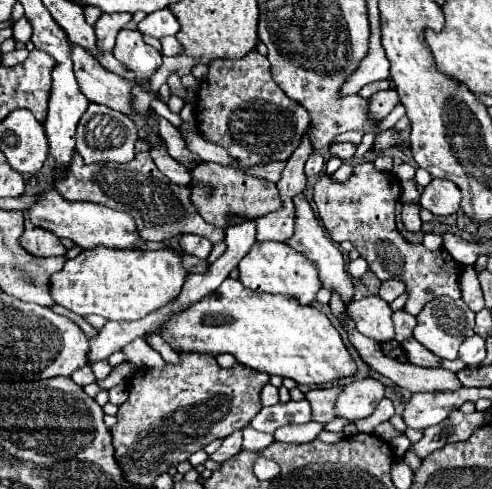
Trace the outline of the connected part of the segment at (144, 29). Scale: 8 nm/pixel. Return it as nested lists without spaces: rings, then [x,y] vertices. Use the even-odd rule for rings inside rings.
[[[159,9],[155,13],[149,13],[141,23],[139,23],[139,31],[141,33],[149,33],[153,37],[165,37],[165,35],[177,35],[177,31],[181,29],[177,17],[173,17],[173,13],[169,9]]]

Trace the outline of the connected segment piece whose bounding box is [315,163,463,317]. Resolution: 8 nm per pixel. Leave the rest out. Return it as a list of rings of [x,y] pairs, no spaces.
[[[373,163],[355,165],[353,175],[345,183],[333,183],[329,175],[321,175],[315,185],[315,205],[319,217],[335,243],[351,241],[355,249],[367,259],[369,269],[377,275],[379,281],[399,279],[407,287],[405,311],[417,315],[425,303],[449,295],[451,299],[461,297],[459,277],[463,265],[457,263],[447,249],[429,251],[423,245],[411,245],[403,239],[395,223],[395,203],[401,195],[399,181],[389,171],[375,169]]]

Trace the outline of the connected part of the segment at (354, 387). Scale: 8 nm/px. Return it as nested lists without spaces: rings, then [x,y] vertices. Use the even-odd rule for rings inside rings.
[[[361,379],[349,383],[335,401],[335,415],[347,421],[369,417],[385,397],[385,387],[377,379]]]

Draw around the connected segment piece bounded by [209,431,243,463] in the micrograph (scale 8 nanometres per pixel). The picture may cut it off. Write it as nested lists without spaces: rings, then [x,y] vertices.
[[[235,431],[223,441],[223,446],[215,453],[209,455],[209,459],[222,463],[236,455],[242,448],[243,434],[242,431]]]

